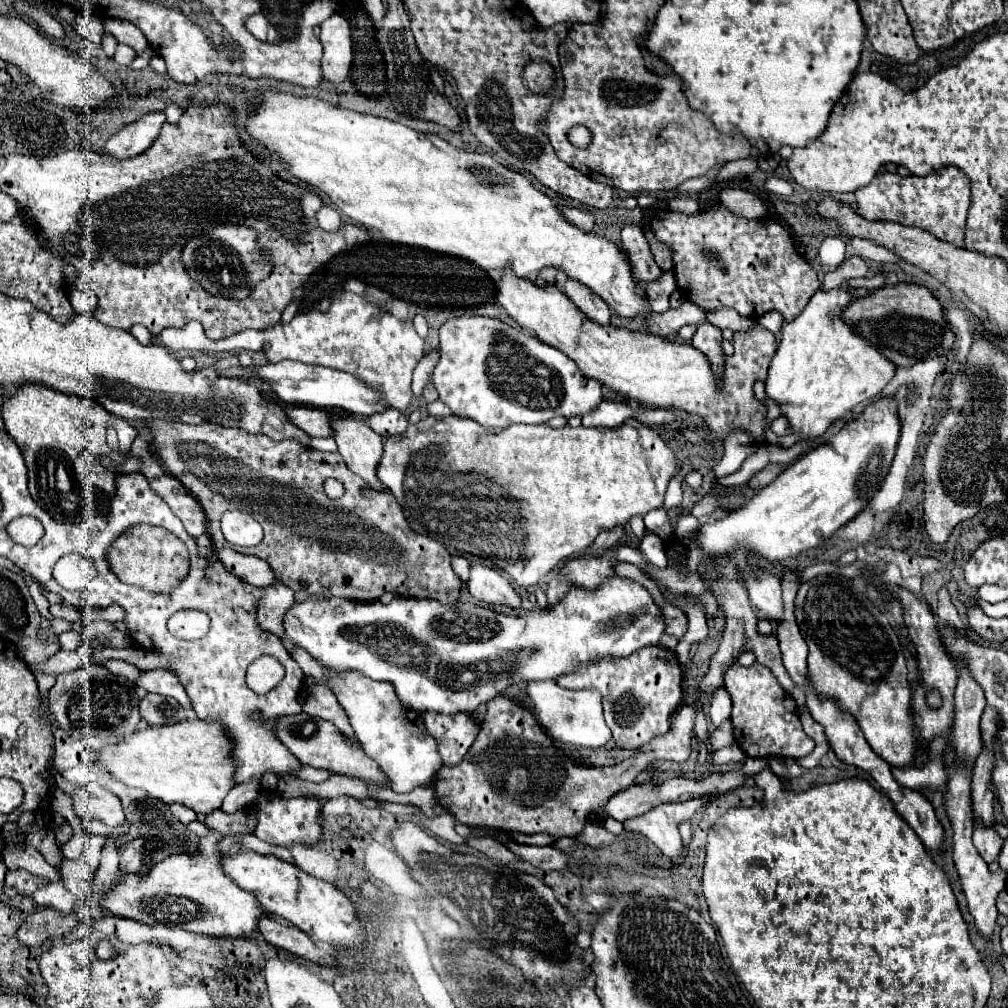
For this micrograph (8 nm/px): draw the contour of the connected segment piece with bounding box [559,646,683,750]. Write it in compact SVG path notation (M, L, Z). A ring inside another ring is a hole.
M647 646L623 660L603 660L595 668L581 668L577 674L559 678L561 688L583 690L597 688L603 696L605 722L613 734L615 748L641 748L657 736L669 732L671 716L683 698L683 670L673 650Z

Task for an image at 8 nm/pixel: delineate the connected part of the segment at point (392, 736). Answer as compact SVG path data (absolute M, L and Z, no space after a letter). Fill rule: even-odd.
M325 670L325 676L331 680L331 690L345 708L361 748L385 772L391 790L411 792L417 786L429 786L435 772L443 768L437 740L427 732L421 716L399 702L393 686L355 672L351 676L335 676L333 672Z

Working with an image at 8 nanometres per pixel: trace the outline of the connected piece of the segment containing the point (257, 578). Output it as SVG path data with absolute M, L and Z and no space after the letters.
M217 550L217 556L219 560L223 562L223 566L239 576L241 580L249 582L251 586L257 586L257 588L269 588L273 584L277 584L277 578L275 578L275 572L271 570L271 566L261 560L261 558L255 558L255 556L245 556L245 554L239 554L235 550Z

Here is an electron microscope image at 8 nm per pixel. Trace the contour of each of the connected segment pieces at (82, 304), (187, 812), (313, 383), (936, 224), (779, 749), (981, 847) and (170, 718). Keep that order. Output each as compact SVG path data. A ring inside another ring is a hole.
M73 288L69 292L69 302L75 308L75 312L79 312L79 314L89 314L97 308L97 296L93 292L81 292L77 288Z
M171 804L169 810L183 822L183 824L189 824L193 818L195 818L195 812L191 808L185 808L185 806L179 806L179 804Z
M283 360L279 364L257 366L253 368L253 372L259 376L259 380L269 382L273 392L285 404L303 404L303 406L313 406L313 408L341 408L357 416L371 416L387 408L387 404L381 400L381 396L375 390L367 388L359 378L347 372L335 370L335 368L311 366L311 364L303 364L295 360Z
M953 166L941 168L939 172L929 174L925 178L919 178L919 176L901 178L899 174L883 172L875 176L875 180L867 188L855 190L857 212L863 218L891 220L891 222L901 222L905 226L917 226L957 246L963 246L969 196L971 192L969 192L967 176Z
M733 664L725 672L725 688L731 694L733 700L733 734L735 742L745 750L747 756L753 758L769 758L769 756L791 756L791 758L803 758L813 748L815 742L807 738L807 734L801 728L799 722L799 710L795 706L795 700L789 692L785 692L777 678L761 664L753 666L741 666Z
M975 826L973 844L987 864L995 862L1003 848L1003 840L999 838L999 834L993 828L979 828L979 826Z
M147 694L139 704L141 716L149 726L163 726L163 724L177 724L187 720L187 712L175 698L161 696L161 694Z

